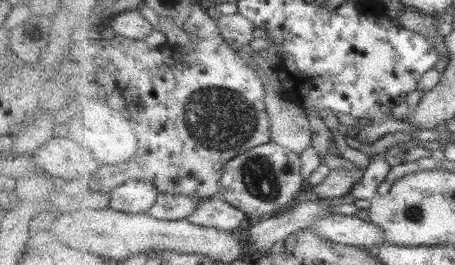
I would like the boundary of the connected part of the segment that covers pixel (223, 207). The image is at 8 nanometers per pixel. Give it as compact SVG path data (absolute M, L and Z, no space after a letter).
M221 195L207 198L199 205L199 209L189 215L188 220L195 225L235 231L245 228L250 217L248 213L237 208Z

